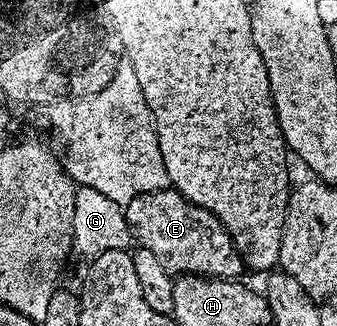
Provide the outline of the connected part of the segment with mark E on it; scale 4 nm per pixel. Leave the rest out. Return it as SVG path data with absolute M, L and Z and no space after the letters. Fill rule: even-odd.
M174 189L154 191L144 195L134 195L123 207L123 216L131 230L132 240L138 246L149 249L161 261L161 265L173 277L180 275L208 275L211 279L238 280L245 264L239 255L235 243L227 235L227 230L221 225L213 213L203 211L195 203L190 203L184 195Z

